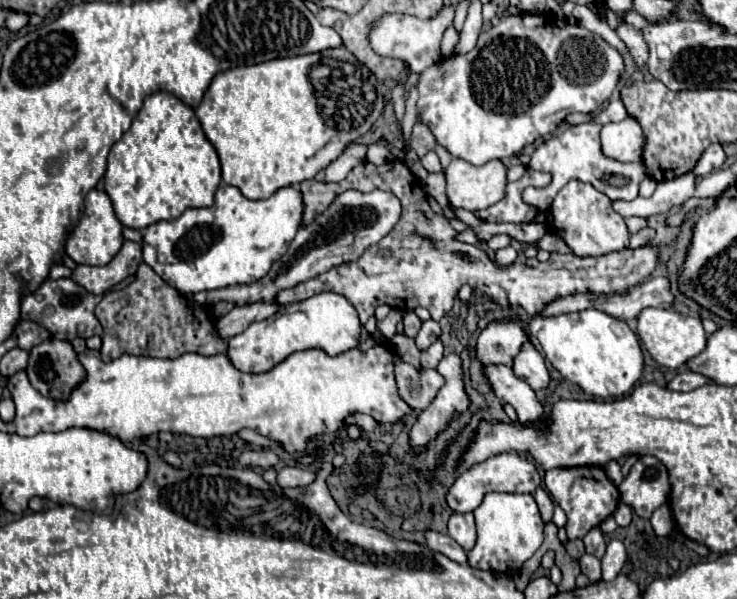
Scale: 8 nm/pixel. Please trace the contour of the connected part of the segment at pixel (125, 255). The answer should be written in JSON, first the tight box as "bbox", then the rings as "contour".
{"bbox":[72,241,142,295],"contour":[[[124,241],[118,255],[104,267],[90,267],[90,265],[78,265],[72,273],[72,279],[78,281],[86,291],[102,295],[110,291],[114,285],[118,285],[122,279],[136,273],[138,265],[142,261],[142,245],[134,241]]]}

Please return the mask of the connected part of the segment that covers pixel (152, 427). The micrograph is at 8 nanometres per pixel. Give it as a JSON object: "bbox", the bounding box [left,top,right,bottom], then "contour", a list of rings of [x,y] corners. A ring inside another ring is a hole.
{"bbox":[8,343,412,453],"contour":[[[376,343],[368,351],[360,353],[360,349],[350,349],[340,355],[330,357],[322,349],[306,349],[288,355],[282,363],[272,367],[266,373],[244,373],[242,387],[242,371],[230,365],[226,355],[204,357],[198,353],[184,353],[178,359],[154,359],[154,357],[134,357],[122,355],[110,363],[100,359],[100,351],[86,349],[80,353],[80,361],[88,373],[86,381],[72,391],[68,401],[54,401],[42,397],[26,379],[24,371],[18,371],[8,379],[8,389],[12,391],[12,399],[16,403],[16,417],[12,421],[12,431],[30,437],[40,431],[64,431],[68,427],[88,427],[106,431],[122,441],[142,439],[154,435],[158,431],[184,433],[192,437],[216,437],[216,435],[234,435],[240,429],[248,427],[258,431],[264,437],[280,441],[288,453],[304,453],[306,441],[320,433],[334,433],[342,427],[342,421],[354,413],[366,413],[374,417],[378,423],[396,423],[402,417],[412,413],[412,407],[402,401],[398,395],[396,379],[394,379],[394,359],[396,353],[388,343]]]}

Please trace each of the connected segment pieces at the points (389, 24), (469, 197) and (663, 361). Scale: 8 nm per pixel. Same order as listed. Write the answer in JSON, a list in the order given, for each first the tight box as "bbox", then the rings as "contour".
[{"bbox":[368,7,454,73],"contour":[[[442,7],[438,17],[430,19],[430,21],[422,21],[412,15],[384,13],[372,23],[370,33],[368,33],[368,43],[380,57],[404,59],[410,65],[412,73],[422,73],[426,67],[430,67],[430,65],[434,65],[434,61],[438,61],[442,33],[448,25],[452,25],[452,19],[454,19],[452,7]]]},{"bbox":[446,159,506,211],"contour":[[[452,159],[446,169],[446,195],[454,207],[468,211],[486,209],[498,203],[504,193],[506,165],[498,159],[478,167],[464,159]]]},{"bbox":[636,307,706,369],"contour":[[[646,307],[640,311],[636,323],[638,323],[636,333],[638,333],[642,345],[646,347],[650,357],[662,367],[678,369],[690,357],[698,355],[702,351],[702,345],[706,345],[706,333],[702,329],[700,319],[694,319],[690,315],[682,315],[682,313],[658,309],[658,307]]]}]

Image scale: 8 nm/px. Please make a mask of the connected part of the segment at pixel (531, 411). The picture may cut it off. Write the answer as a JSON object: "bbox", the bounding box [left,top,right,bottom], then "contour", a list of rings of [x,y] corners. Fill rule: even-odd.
{"bbox":[482,365,546,421],"contour":[[[484,365],[482,367],[484,377],[488,379],[494,395],[500,401],[510,403],[520,421],[544,421],[546,411],[542,409],[540,401],[536,399],[536,393],[524,383],[514,377],[514,371],[506,365]]]}

